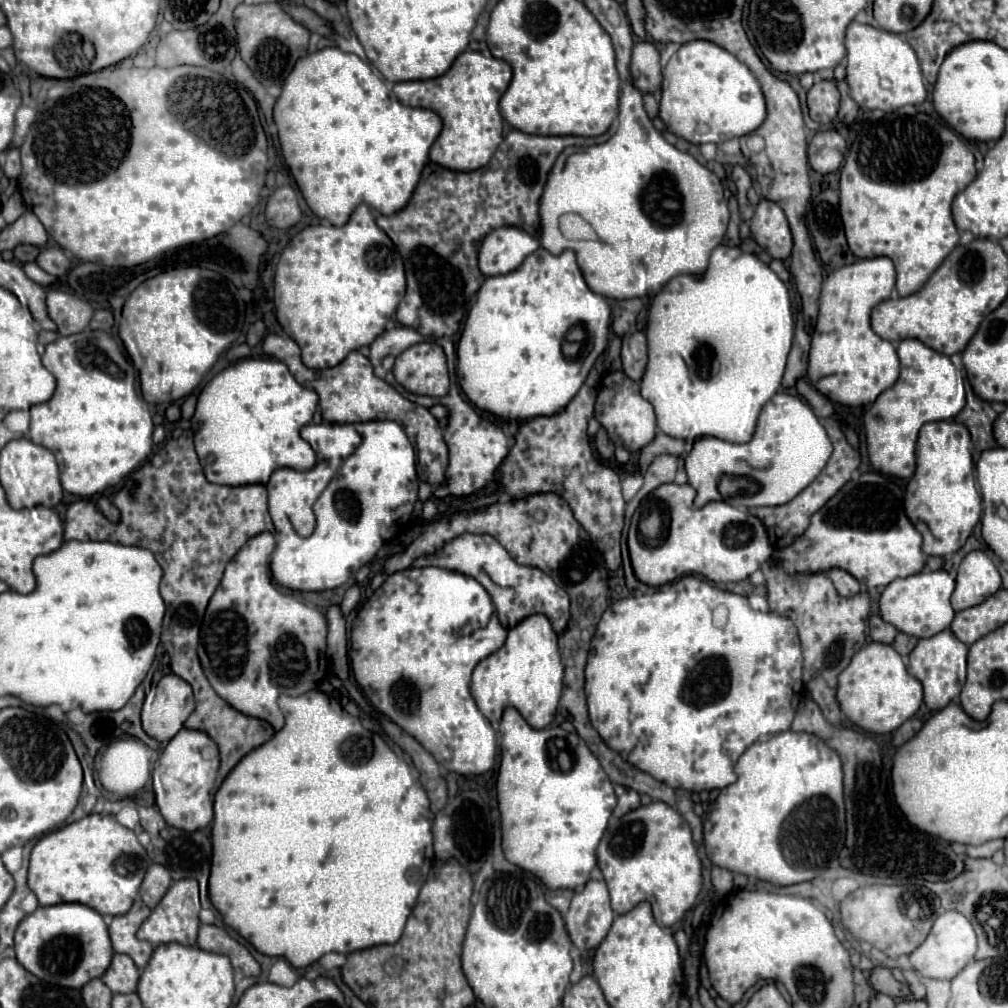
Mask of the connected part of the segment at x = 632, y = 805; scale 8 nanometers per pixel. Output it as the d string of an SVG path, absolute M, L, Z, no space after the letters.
M615 786L615 794L617 794L617 808L613 812L615 818L621 818L623 814L627 814L629 810L635 810L639 808L639 794L631 788L625 788L625 786Z

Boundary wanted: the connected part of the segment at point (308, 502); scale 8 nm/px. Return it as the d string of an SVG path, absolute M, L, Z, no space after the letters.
M391 420L361 422L353 426L325 421L321 424L310 423L301 429L300 435L311 444L317 458L321 456L321 452L325 452L325 460L317 460L317 466L305 472L279 468L267 482L268 512L276 529L275 552L271 554L271 574L277 584L289 590L321 592L345 584L361 566L365 566L379 552L385 542L389 542L411 520L411 508L417 502L419 488L415 472L415 450L403 428Z

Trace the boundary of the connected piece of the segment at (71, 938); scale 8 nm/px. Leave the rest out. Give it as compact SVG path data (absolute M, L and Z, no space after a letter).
M83 904L41 906L25 916L15 932L15 954L19 964L41 980L77 990L89 980L101 978L113 960L113 948L103 916Z

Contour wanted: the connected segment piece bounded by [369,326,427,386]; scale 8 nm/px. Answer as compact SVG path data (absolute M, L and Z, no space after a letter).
M395 326L391 330L385 330L383 334L379 334L373 344L371 344L371 354L369 354L369 360L375 368L375 374L379 378L383 378L385 382L389 382L391 386L397 386L395 378L393 378L393 362L395 358L407 350L409 346L413 346L415 342L425 342L427 338L417 334L415 330L411 328L405 328L405 326Z

